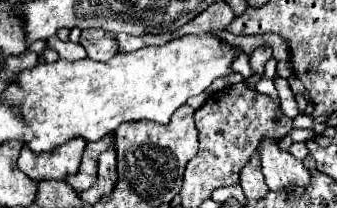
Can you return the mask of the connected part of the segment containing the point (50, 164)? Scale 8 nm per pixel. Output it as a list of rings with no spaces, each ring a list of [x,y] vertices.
[[[73,138],[63,146],[55,148],[53,152],[43,152],[43,154],[33,154],[27,146],[23,146],[17,166],[35,182],[65,180],[67,176],[79,172],[79,162],[85,144],[87,142],[83,138]]]

